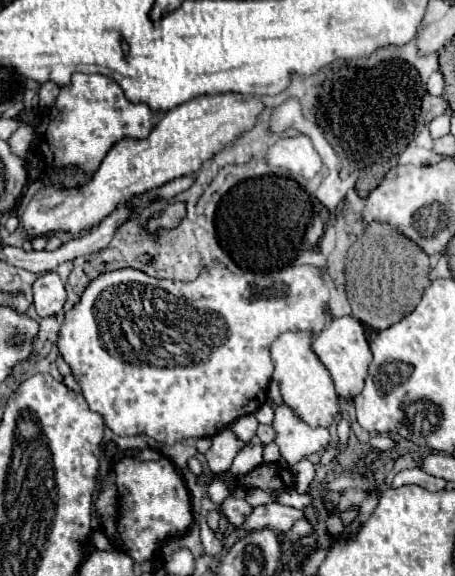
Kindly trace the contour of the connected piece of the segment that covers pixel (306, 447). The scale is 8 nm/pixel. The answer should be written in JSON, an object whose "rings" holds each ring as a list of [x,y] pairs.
{"rings":[[[287,405],[275,409],[273,429],[277,433],[277,445],[281,449],[281,457],[285,457],[291,465],[299,463],[303,457],[323,451],[329,445],[329,431],[323,427],[311,429],[305,425]]]}

